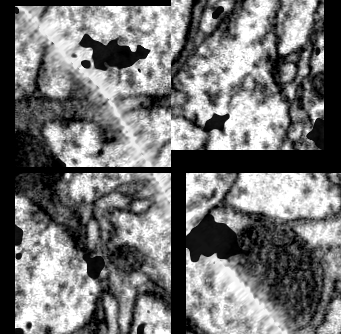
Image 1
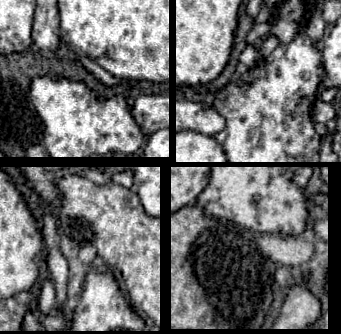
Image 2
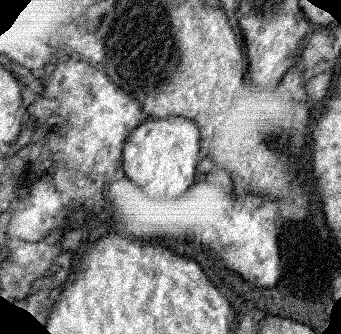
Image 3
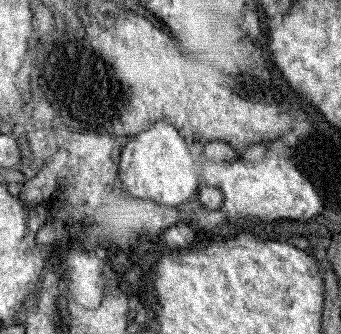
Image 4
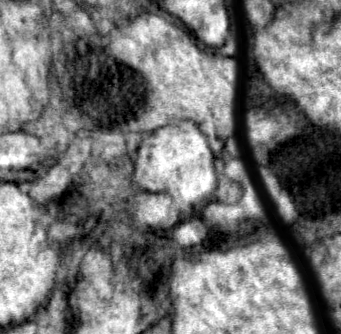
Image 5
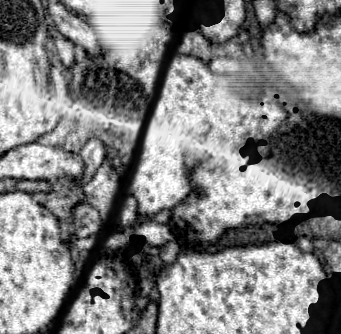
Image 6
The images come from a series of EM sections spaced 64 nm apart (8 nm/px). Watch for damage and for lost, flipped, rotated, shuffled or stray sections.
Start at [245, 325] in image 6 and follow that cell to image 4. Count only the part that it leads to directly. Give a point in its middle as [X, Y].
[245, 313]

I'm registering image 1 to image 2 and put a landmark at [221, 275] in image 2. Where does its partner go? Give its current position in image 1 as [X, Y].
[259, 268]

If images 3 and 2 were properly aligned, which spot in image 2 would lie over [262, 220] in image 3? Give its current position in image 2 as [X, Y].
[65, 137]

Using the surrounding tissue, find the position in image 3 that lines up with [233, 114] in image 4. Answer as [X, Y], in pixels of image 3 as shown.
[252, 158]

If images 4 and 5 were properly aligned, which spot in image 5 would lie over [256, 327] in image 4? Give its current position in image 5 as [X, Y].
[277, 321]

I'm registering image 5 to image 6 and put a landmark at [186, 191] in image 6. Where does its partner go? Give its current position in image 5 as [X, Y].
[214, 191]

